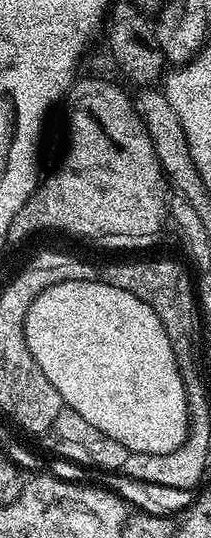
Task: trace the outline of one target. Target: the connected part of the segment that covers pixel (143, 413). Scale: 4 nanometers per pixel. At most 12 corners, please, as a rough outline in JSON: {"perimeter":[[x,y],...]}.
{"perimeter":[[57,282],[25,342],[64,405],[130,453],[191,424],[161,318]]}

